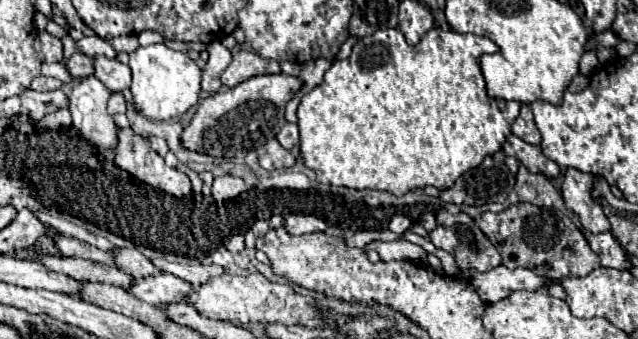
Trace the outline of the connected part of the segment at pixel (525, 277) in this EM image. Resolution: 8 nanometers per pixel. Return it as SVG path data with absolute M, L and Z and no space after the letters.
M504 264L498 268L492 268L488 272L478 272L472 276L472 284L478 292L478 296L486 304L494 304L506 296L510 296L516 290L538 290L546 286L550 278L538 276L526 268L510 270Z

